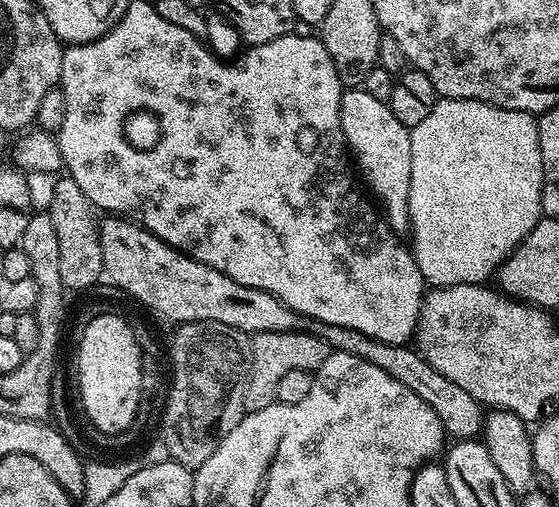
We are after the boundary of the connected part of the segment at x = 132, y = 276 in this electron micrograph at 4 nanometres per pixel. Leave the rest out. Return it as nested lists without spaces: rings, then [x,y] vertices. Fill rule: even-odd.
[[[116,215],[102,216],[99,221],[99,243],[105,264],[104,276],[110,277],[113,280],[110,282],[116,288],[136,293],[149,305],[164,310],[167,318],[174,323],[214,321],[250,335],[263,331],[308,330],[316,337],[322,337],[330,350],[367,359],[367,363],[375,363],[379,371],[387,371],[391,379],[399,379],[403,387],[411,387],[411,391],[415,391],[415,395],[419,395],[419,399],[423,399],[423,403],[427,403],[427,407],[439,415],[439,423],[443,423],[450,438],[473,439],[482,432],[486,410],[481,402],[467,395],[463,387],[451,383],[451,379],[439,375],[439,371],[435,371],[435,367],[431,367],[431,363],[427,363],[416,348],[383,343],[359,331],[351,331],[351,327],[346,325],[310,320],[304,313],[296,313],[284,305],[275,295],[255,287],[243,287],[243,283],[235,283],[235,279],[191,259],[175,247],[163,243],[163,239],[132,219]]]

